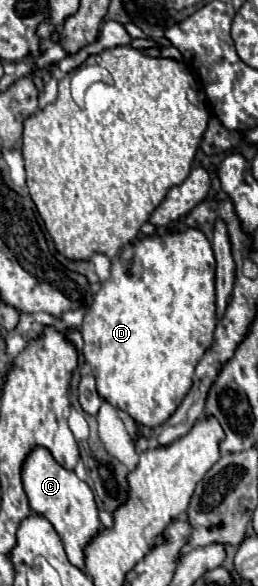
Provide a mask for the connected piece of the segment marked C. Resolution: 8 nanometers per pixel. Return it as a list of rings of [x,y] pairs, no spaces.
[[[33,447],[33,451],[27,455],[21,471],[23,489],[27,493],[29,505],[35,513],[41,513],[51,521],[55,527],[59,539],[63,541],[65,553],[73,565],[79,569],[85,569],[83,563],[83,547],[97,535],[101,529],[101,521],[97,517],[97,505],[93,499],[93,491],[85,481],[81,481],[73,471],[63,469],[45,447]]]

